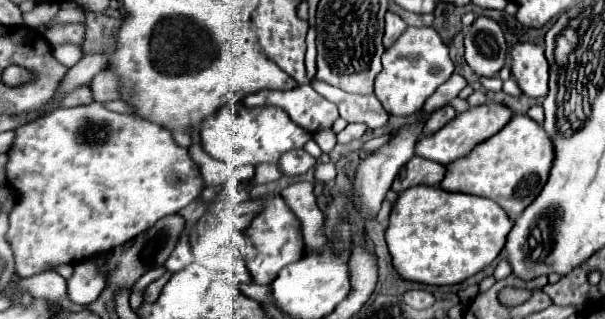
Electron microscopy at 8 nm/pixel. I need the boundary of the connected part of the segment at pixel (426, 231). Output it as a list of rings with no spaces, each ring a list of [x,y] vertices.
[[[414,186],[398,194],[386,228],[392,266],[402,280],[428,286],[460,284],[492,264],[506,244],[512,220],[492,200],[446,192],[440,186]]]

